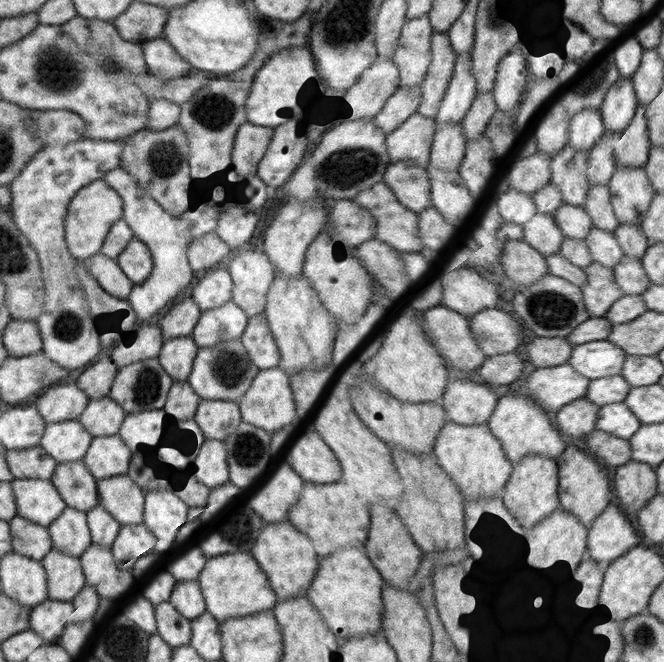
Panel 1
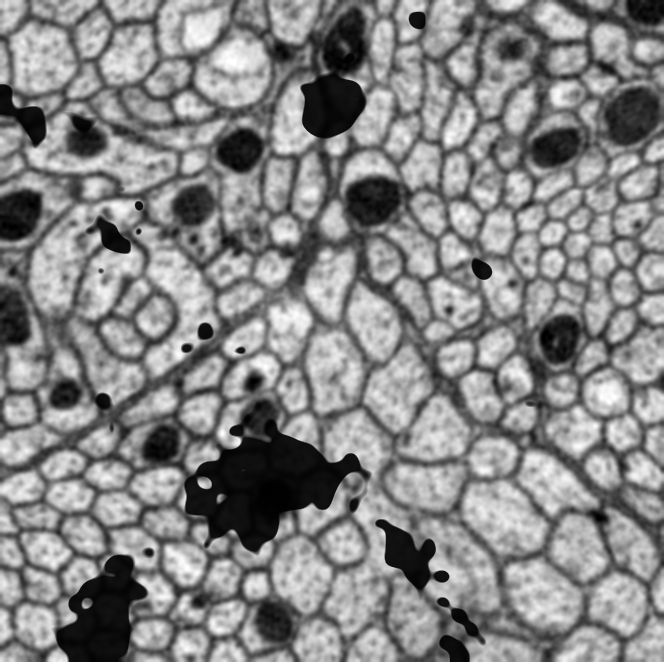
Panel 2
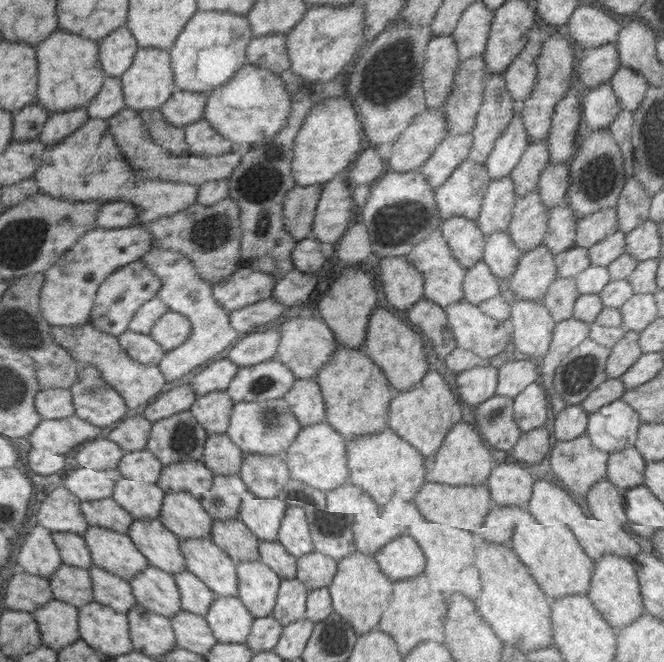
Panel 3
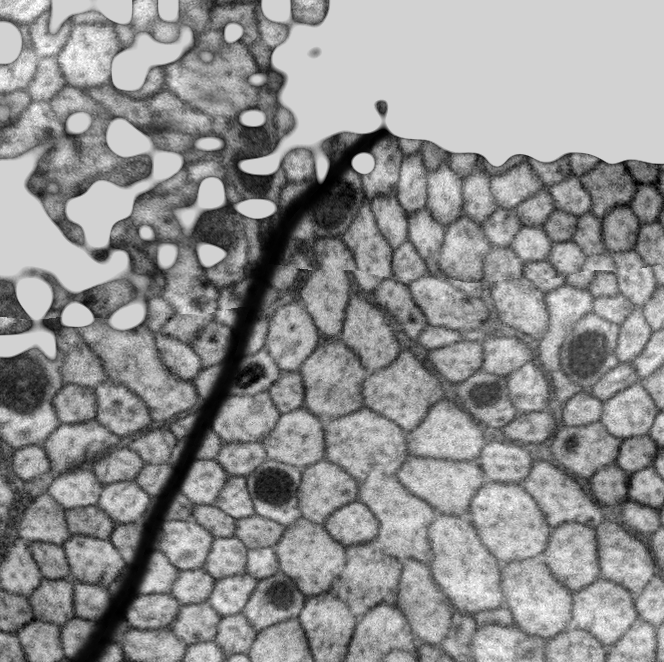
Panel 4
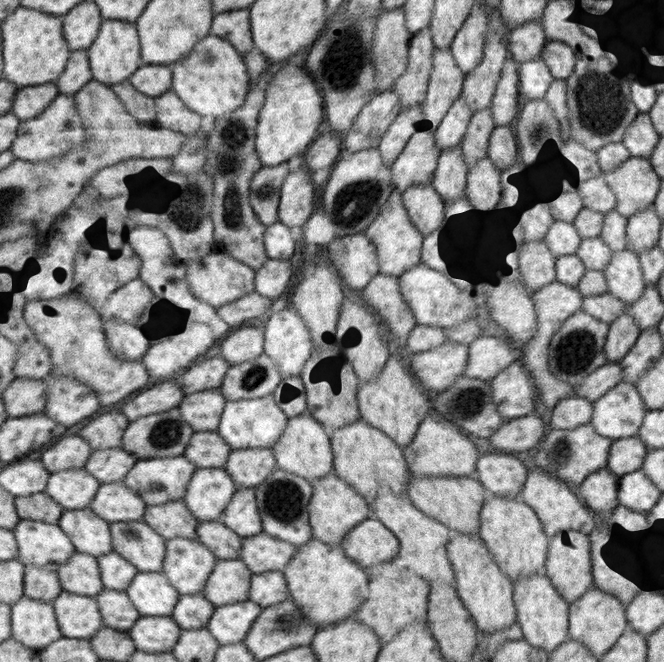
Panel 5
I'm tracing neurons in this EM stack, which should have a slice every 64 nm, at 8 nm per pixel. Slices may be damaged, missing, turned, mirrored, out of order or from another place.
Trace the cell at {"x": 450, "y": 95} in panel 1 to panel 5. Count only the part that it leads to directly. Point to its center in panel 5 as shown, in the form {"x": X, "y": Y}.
{"x": 450, "y": 135}

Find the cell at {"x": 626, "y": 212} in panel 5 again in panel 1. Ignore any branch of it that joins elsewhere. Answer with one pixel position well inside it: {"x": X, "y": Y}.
{"x": 630, "y": 139}

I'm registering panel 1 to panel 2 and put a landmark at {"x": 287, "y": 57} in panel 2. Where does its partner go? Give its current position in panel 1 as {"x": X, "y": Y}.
{"x": 273, "y": 31}

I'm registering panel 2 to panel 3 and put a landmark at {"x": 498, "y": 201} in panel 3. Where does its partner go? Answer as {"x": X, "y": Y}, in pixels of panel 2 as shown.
{"x": 454, "y": 175}

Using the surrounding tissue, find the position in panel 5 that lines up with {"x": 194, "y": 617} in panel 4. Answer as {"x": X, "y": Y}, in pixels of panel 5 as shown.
{"x": 193, "y": 641}

